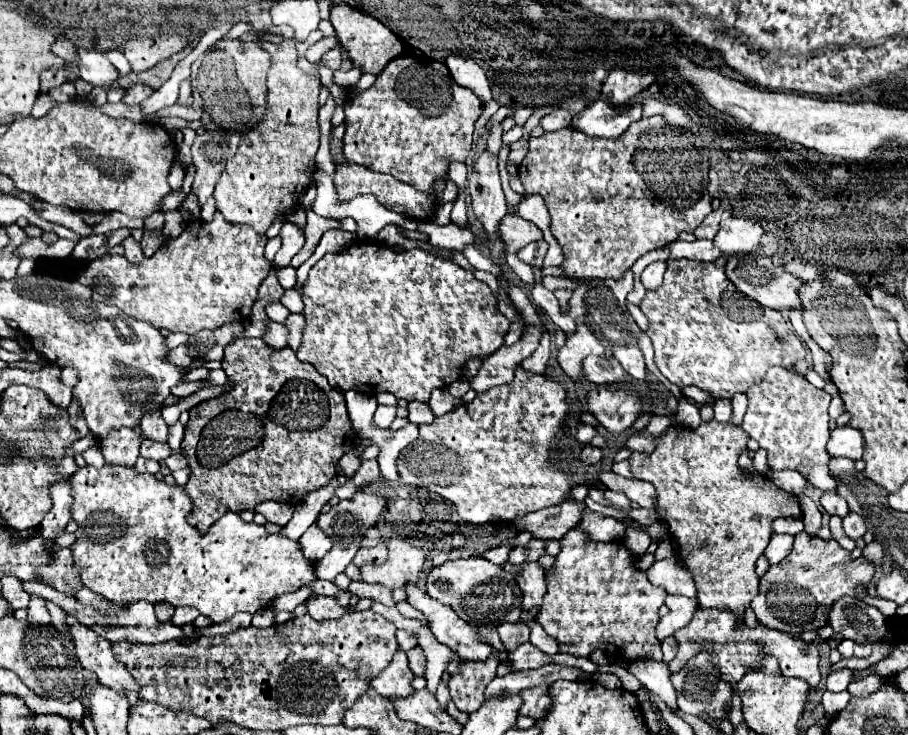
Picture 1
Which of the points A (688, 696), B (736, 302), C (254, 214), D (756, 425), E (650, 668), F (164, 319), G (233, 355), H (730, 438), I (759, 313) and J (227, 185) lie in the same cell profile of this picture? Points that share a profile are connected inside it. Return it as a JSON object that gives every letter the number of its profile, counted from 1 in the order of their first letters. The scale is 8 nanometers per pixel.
{"A":1,"B":2,"C":3,"D":4,"E":5,"F":6,"G":7,"H":8,"I":2,"J":3}

